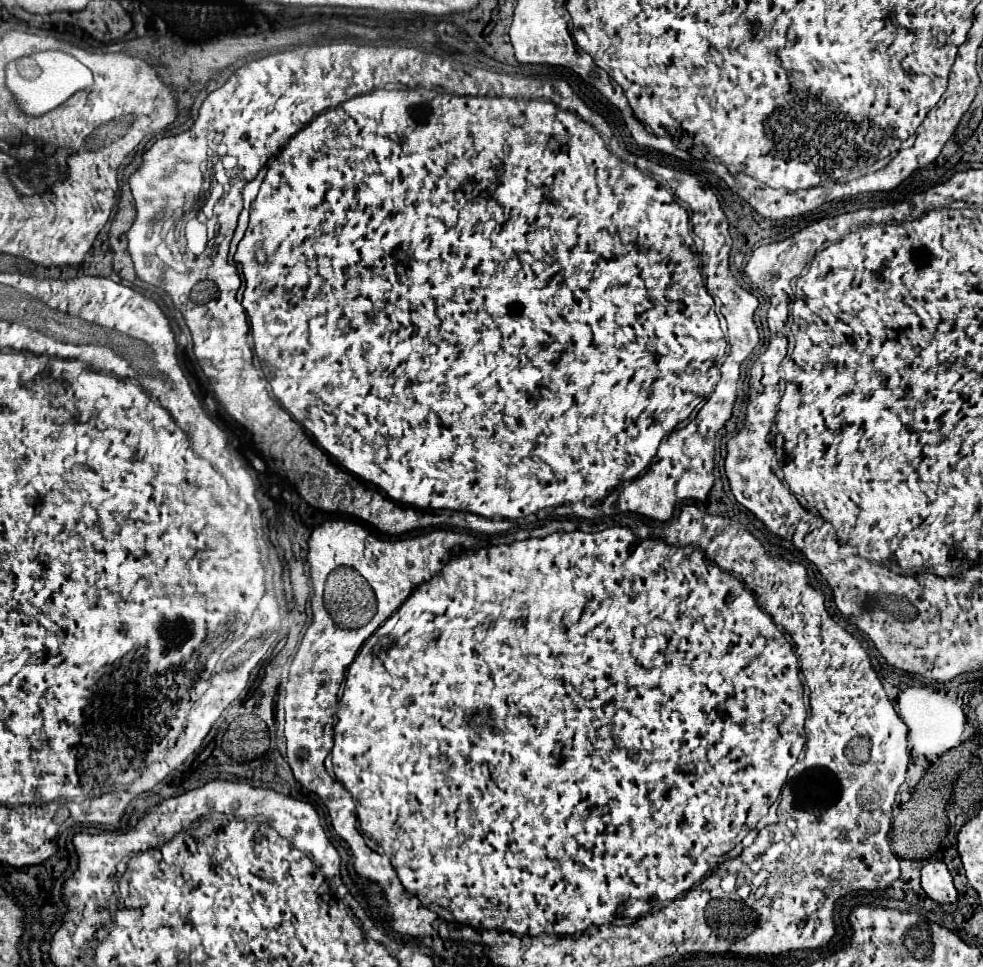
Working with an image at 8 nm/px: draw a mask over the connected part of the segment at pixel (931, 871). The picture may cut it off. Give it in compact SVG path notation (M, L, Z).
M930 861L922 867L922 889L926 895L938 903L952 903L956 901L958 893L952 885L952 875L944 861Z

